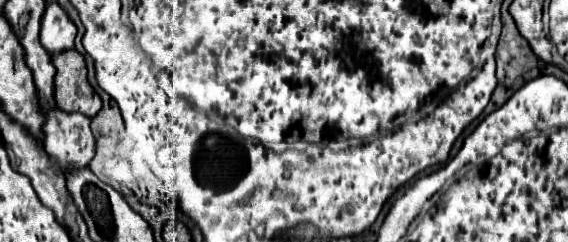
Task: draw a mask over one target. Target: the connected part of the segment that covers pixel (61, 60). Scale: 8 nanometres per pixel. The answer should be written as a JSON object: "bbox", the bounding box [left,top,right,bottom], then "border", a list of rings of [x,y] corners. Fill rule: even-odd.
{"bbox":[52,49,102,119],"border":[[[72,49],[54,55],[52,63],[56,67],[54,97],[58,109],[64,113],[82,113],[92,119],[102,109],[102,99],[86,79],[84,57]]]}

